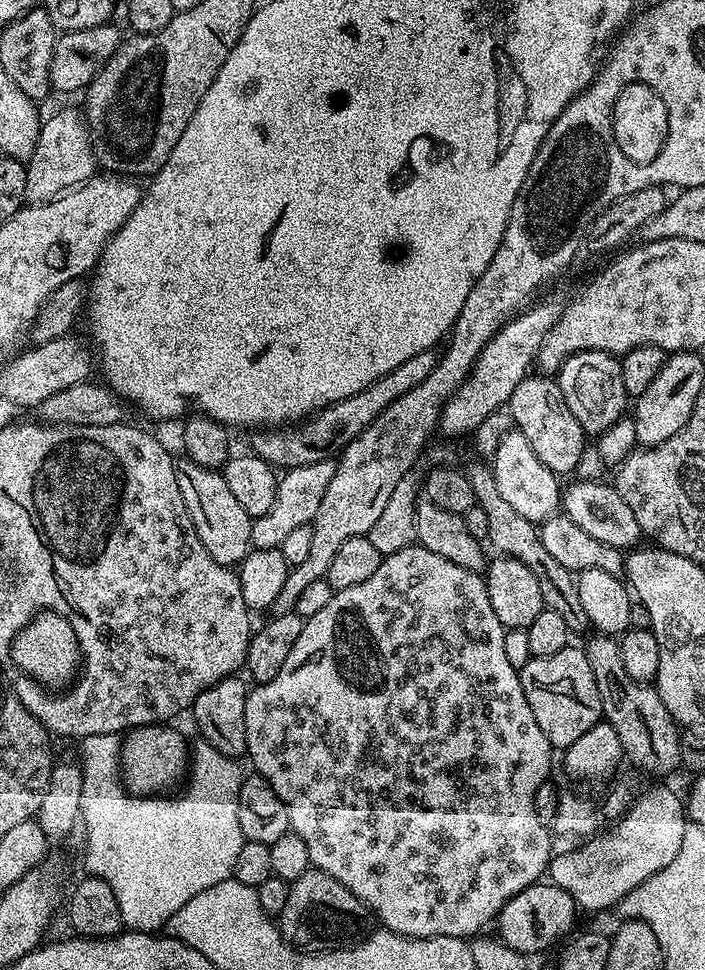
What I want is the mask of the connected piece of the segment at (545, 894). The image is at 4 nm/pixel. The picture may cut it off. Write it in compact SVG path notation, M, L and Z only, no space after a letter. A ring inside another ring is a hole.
M537 882L514 894L514 898L502 906L494 924L500 927L498 936L506 947L513 948L515 952L531 954L544 952L551 944L559 945L573 931L571 928L576 924L576 914L577 904L566 890L551 882Z

